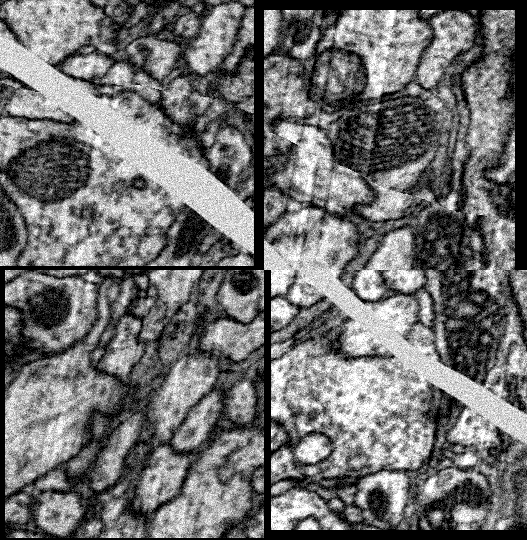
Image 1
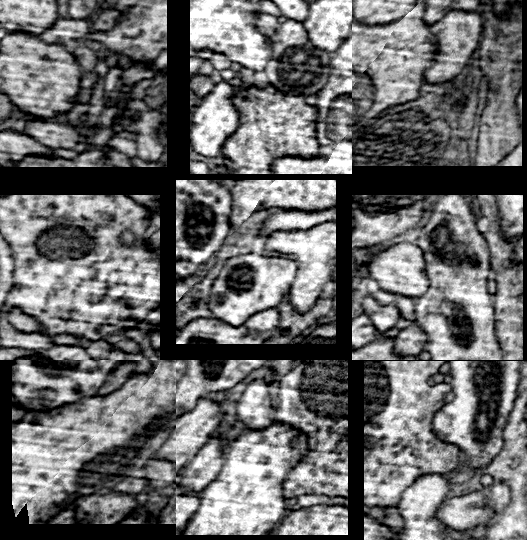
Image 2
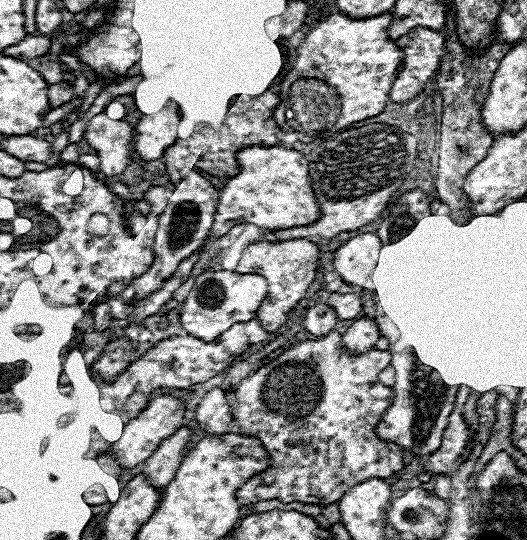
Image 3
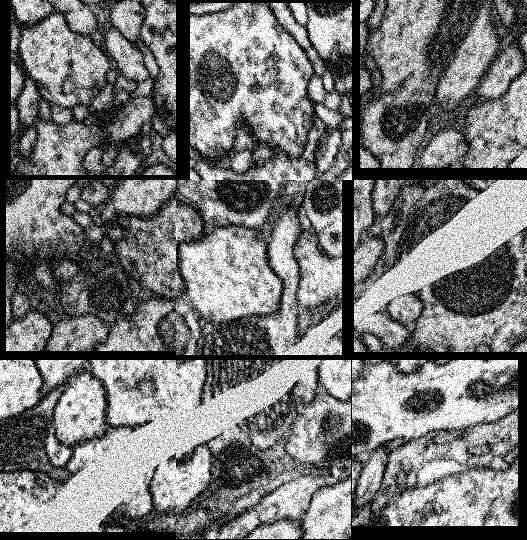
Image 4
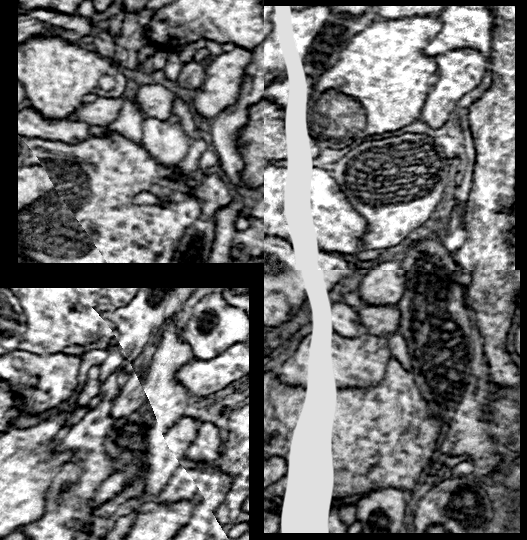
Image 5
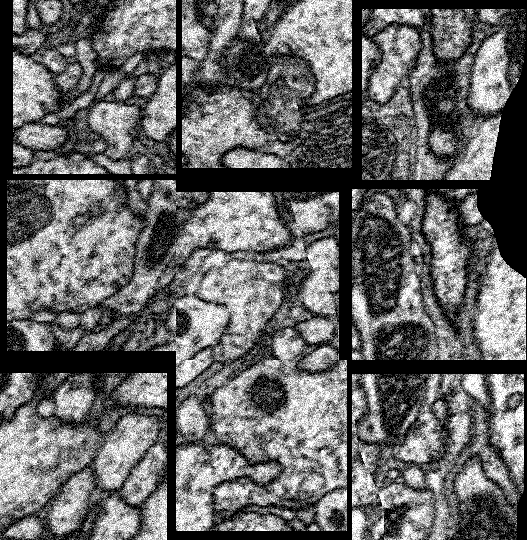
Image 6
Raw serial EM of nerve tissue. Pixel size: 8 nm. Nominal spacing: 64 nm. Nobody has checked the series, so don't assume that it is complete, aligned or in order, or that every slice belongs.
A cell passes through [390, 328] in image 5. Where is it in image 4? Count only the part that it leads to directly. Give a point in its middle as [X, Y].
[393, 335]

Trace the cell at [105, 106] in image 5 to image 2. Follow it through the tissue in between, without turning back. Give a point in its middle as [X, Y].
[57, 136]

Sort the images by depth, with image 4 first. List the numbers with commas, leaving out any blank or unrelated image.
4, 2, 3, 6, 1, 5

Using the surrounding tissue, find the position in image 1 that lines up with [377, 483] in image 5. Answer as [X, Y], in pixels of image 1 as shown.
[379, 465]

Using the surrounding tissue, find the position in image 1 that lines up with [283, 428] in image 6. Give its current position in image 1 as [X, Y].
[334, 401]

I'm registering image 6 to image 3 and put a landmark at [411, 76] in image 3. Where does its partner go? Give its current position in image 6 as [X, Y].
[386, 72]

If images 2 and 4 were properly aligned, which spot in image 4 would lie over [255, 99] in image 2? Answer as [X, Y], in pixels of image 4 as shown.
[131, 242]

